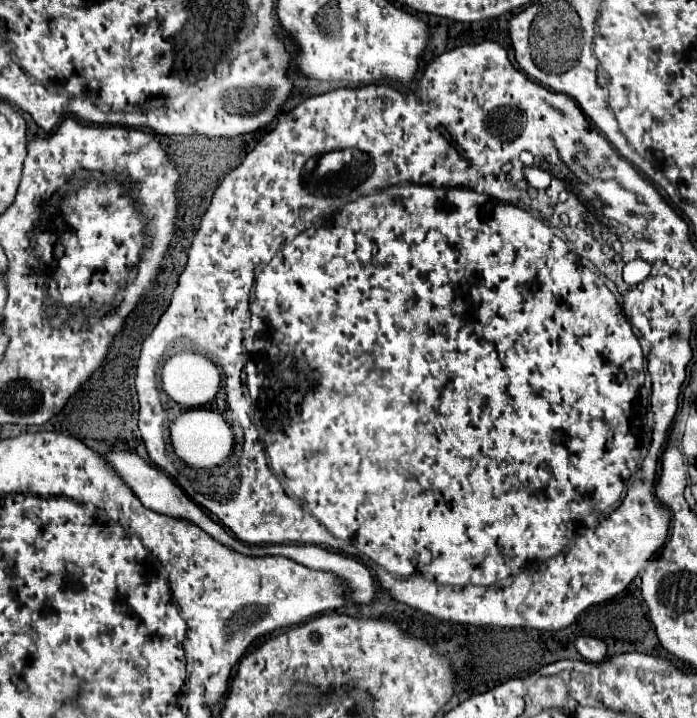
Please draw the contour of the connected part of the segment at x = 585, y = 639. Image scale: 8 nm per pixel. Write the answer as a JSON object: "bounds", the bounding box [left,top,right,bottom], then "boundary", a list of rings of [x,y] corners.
{"bounds":[574,636,606,662],"boundary":[[[578,636],[574,640],[574,646],[588,662],[600,662],[606,658],[606,644],[594,636]]]}

